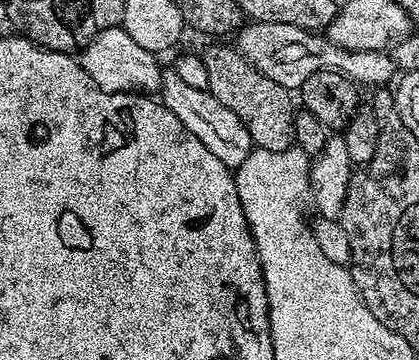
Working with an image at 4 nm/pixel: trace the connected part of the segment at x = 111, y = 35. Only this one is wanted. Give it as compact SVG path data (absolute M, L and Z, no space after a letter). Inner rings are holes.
M121 27L106 29L96 35L90 43L78 54L79 65L93 79L98 89L107 93L137 93L140 95L155 95L160 92L163 84L164 66L159 66L160 58L142 48Z

